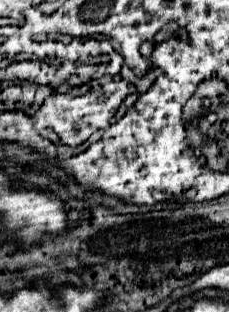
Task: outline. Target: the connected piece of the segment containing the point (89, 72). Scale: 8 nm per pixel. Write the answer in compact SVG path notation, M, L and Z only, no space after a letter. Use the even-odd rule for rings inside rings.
M80 64L76 67L76 73L70 77L72 78L72 76L76 76L76 80L68 82L71 82L71 86L73 87L81 86L82 84L90 82L94 78L96 72L97 66L90 64Z

